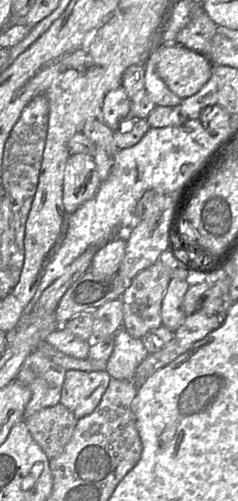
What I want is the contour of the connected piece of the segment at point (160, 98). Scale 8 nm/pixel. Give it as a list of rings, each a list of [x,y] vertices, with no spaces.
[[[160,44],[144,63],[144,93],[155,106],[177,106],[182,99],[172,93],[159,77],[156,65],[159,60]]]

